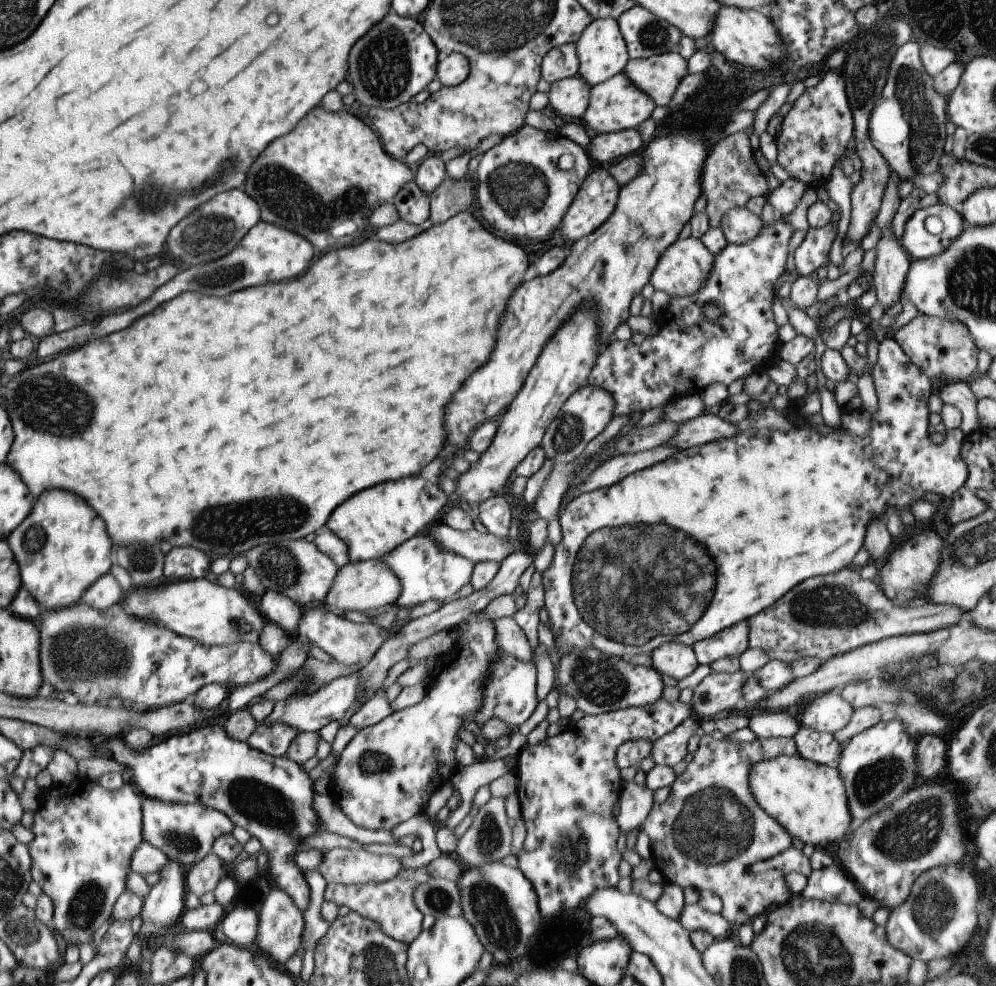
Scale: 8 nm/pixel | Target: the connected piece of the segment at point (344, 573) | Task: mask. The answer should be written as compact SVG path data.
M382 559L365 560L356 563L346 563L336 572L336 578L332 582L332 588L324 600L324 604L330 610L337 613L359 610L360 612L376 610L388 604L396 604L401 595L401 584L398 577Z

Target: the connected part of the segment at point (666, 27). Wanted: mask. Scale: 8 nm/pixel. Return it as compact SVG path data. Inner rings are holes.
M640 5L619 16L620 32L630 59L646 59L664 52L678 53L682 32Z

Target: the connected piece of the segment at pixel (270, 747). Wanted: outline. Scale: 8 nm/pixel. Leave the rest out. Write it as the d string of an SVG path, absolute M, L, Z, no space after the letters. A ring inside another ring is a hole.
M259 724L254 730L254 734L248 738L247 743L250 748L272 756L272 758L284 757L288 746L296 738L298 730L286 726L286 724Z

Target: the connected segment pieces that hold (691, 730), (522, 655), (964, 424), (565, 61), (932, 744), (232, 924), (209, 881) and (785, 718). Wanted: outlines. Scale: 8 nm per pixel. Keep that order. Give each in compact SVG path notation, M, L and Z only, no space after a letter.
M690 716L679 724L672 732L665 734L653 742L652 760L655 765L676 766L682 762L688 751L688 742L701 726Z
M500 617L494 619L494 634L496 642L503 652L510 656L516 656L522 662L531 662L534 656L532 646L528 644L528 638L514 617Z
M948 382L940 390L938 396L943 404L955 406L961 412L960 428L965 436L972 430L978 430L980 422L976 416L977 400L967 385L967 382Z
M564 43L553 48L543 58L541 78L553 83L579 74L577 43Z
M926 734L917 739L916 745L916 764L918 764L918 775L924 780L936 778L944 764L946 764L946 742L938 736Z
M234 906L224 916L219 926L226 934L227 941L240 947L256 942L258 936L259 912L246 906Z
M211 851L198 864L186 869L185 883L189 892L196 895L214 890L223 875L222 860Z
M757 711L749 716L749 728L758 739L794 738L801 723L783 711Z

